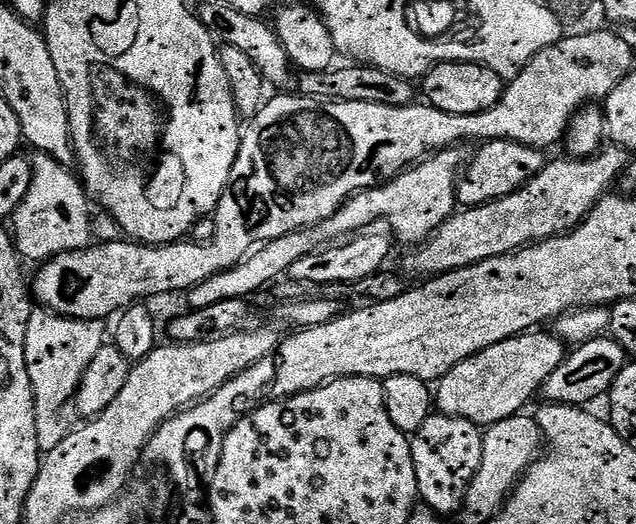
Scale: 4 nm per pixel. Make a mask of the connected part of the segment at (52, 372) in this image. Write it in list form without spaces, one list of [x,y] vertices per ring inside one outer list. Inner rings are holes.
[[[35,311],[27,325],[27,375],[31,375],[33,398],[37,404],[37,438],[42,450],[57,446],[65,436],[66,426],[61,426],[61,412],[65,404],[72,402],[81,385],[81,376],[93,358],[95,347],[106,340],[101,321],[76,321],[74,317],[59,317],[48,311]],[[105,337],[105,338],[104,338]],[[37,345],[49,345],[40,353]]]

